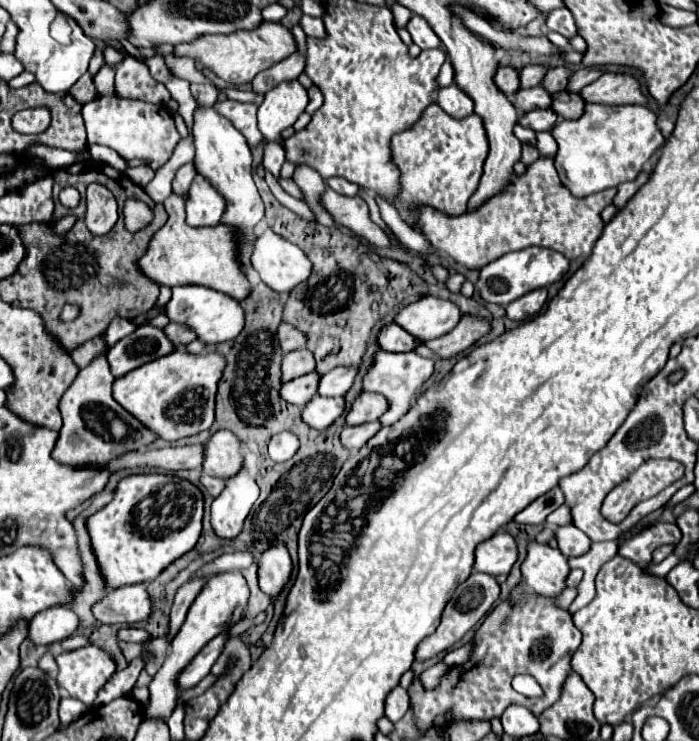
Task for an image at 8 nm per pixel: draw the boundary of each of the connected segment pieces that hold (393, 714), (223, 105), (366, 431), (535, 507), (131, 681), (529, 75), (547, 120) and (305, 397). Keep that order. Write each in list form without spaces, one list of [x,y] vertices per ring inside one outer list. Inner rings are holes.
[[[395,687],[385,700],[384,715],[393,723],[409,709],[409,695],[403,687]]]
[[[217,101],[215,109],[227,117],[247,139],[249,147],[257,147],[263,143],[261,131],[257,129],[257,105],[255,103],[239,103],[239,101]]]
[[[371,421],[365,425],[355,425],[355,427],[345,427],[341,433],[341,441],[349,449],[359,449],[363,447],[377,431],[381,429],[379,421]]]
[[[555,487],[555,489],[551,489],[549,493],[545,493],[543,497],[535,499],[535,501],[533,501],[529,507],[525,507],[521,513],[517,513],[515,521],[517,521],[517,523],[525,523],[525,525],[541,525],[541,523],[545,523],[545,519],[547,519],[549,513],[553,513],[557,507],[563,505],[563,501],[565,501],[565,499],[563,499],[561,489]]]
[[[137,657],[129,663],[129,667],[125,671],[117,671],[103,687],[101,687],[101,693],[97,695],[97,705],[103,705],[103,703],[109,703],[125,693],[129,693],[141,673],[141,669],[145,667],[145,657]]]
[[[527,65],[521,69],[521,87],[535,87],[535,85],[541,85],[543,77],[545,77],[545,65]]]
[[[545,109],[545,111],[529,111],[529,113],[521,115],[519,123],[533,131],[551,131],[553,125],[557,123],[557,119],[559,119],[559,115],[553,113],[553,109]]]
[[[313,371],[309,375],[301,375],[297,379],[291,379],[281,385],[281,397],[287,403],[303,407],[305,403],[309,403],[317,395],[317,381],[319,379],[321,379],[321,375],[317,371]]]

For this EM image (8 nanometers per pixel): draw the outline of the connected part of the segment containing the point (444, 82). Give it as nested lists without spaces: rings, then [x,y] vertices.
[[[447,59],[445,65],[441,67],[441,73],[439,73],[439,87],[447,87],[453,83],[453,77],[455,77],[455,71],[453,71],[453,65],[451,61]]]

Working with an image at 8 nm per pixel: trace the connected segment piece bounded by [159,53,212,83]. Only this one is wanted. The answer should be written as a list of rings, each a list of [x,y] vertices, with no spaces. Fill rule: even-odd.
[[[159,53],[170,70],[170,72],[179,78],[185,79],[190,83],[212,83],[204,74],[196,68],[195,61],[188,57],[176,57],[170,53],[163,55]]]

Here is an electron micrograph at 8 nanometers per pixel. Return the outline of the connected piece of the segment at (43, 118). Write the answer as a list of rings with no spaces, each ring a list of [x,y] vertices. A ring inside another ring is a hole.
[[[25,109],[25,111],[19,111],[11,117],[11,125],[17,133],[41,133],[47,129],[49,125],[49,111],[47,109]],[[21,117],[33,117],[33,119],[25,119],[21,121]]]

